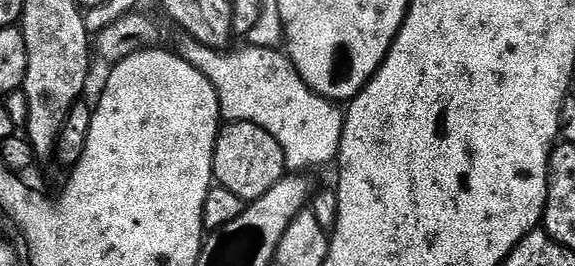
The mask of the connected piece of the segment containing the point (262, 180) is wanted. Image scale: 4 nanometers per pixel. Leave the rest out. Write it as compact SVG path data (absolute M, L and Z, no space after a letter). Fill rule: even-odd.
M228 123L215 140L213 176L218 187L232 191L244 202L260 200L288 171L285 154L277 142L257 125Z

